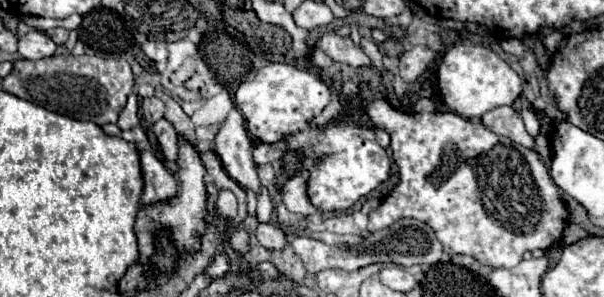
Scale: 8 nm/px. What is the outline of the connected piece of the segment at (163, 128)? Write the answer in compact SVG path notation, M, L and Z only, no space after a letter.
M161 118L159 122L155 122L153 126L155 136L159 140L159 146L163 150L163 156L167 162L175 162L177 160L177 132L171 126L171 122L167 122L165 118Z

